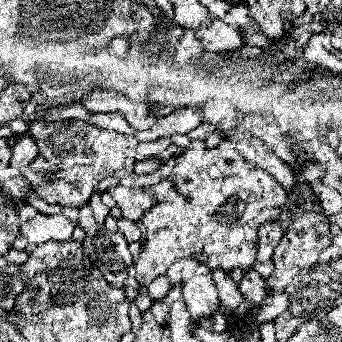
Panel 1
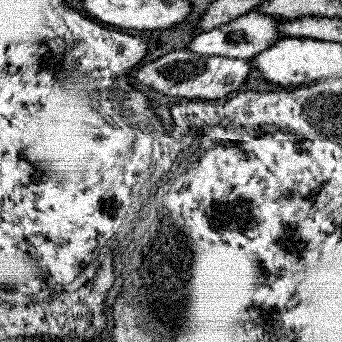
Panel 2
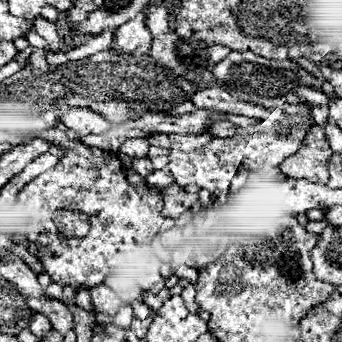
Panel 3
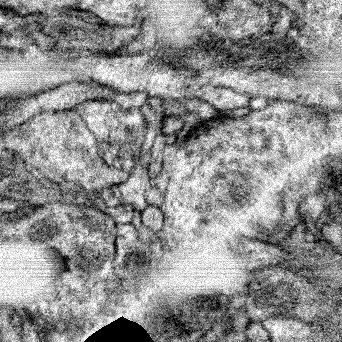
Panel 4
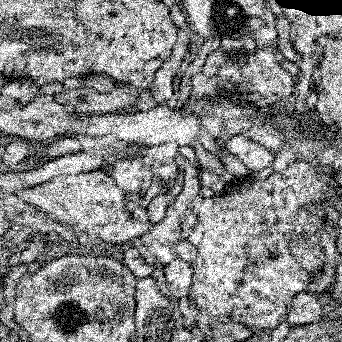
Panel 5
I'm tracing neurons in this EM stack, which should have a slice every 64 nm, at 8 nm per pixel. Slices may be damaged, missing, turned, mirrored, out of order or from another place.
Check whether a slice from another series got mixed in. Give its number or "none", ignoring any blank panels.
2

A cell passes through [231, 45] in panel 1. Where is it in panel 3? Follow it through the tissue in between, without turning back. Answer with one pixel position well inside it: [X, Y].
[132, 39]

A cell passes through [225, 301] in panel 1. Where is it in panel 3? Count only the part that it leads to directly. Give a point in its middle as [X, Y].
[83, 300]

